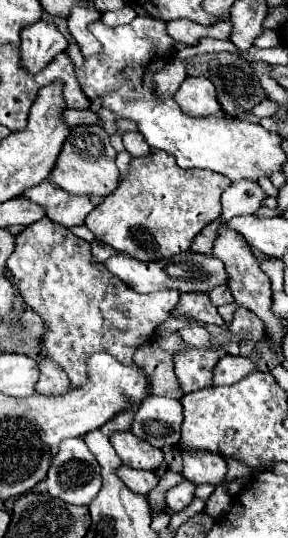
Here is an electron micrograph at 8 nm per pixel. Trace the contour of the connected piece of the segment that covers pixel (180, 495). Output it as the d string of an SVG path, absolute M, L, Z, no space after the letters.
M183 481L181 485L175 485L173 489L167 491L167 507L175 513L175 511L183 511L191 501L193 501L193 493L195 493L195 483L191 481Z

